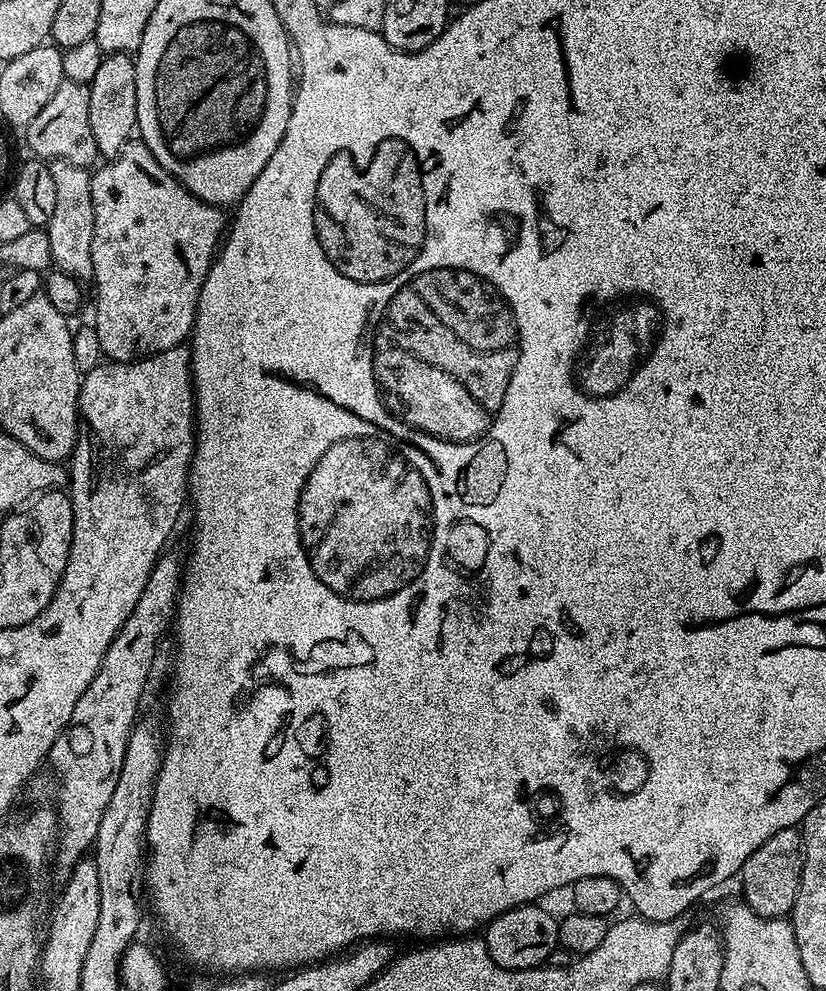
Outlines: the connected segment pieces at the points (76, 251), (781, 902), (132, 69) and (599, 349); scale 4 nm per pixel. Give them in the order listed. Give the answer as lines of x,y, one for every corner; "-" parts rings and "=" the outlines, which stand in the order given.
61,160
51,161
48,169
54,181
54,214
46,225
53,265
76,281
91,281
94,246
94,198
90,198
92,172
=
799,827
778,830
771,838
766,838
742,866
738,883
744,891
743,903
756,916
779,920
787,917
798,898
798,886
804,869
804,838
=
110,52
105,55
102,66
94,73
88,85
90,94
90,131
98,144
100,156
117,156
137,131
138,86
136,85
136,62
129,53
=
624,302
616,307
620,306
609,316
602,317
597,324
595,321
594,331
583,357
584,365
583,360
579,365
578,384
589,396
610,396
618,391
652,350
654,337
662,320
660,309
651,302

